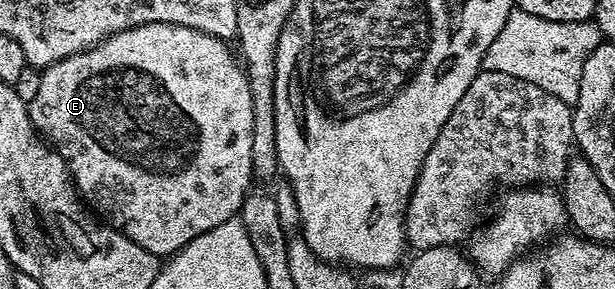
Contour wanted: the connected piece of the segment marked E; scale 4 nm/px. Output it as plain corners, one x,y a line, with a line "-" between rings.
151,22
111,34
107,39
99,41
94,48
63,58
44,69
41,72
39,90
27,107
34,128
52,145
69,168
69,175
73,178
80,199
109,227
122,232
131,242
135,242
143,250
151,250
151,254
156,256
168,258
187,246
187,242
199,238
199,234
215,230
215,226
234,219
240,213
241,204
250,191
249,180
254,179
251,162
253,119
251,90
247,86
245,69
226,41
218,36
203,34
203,30
191,30
189,26
175,26
167,22

